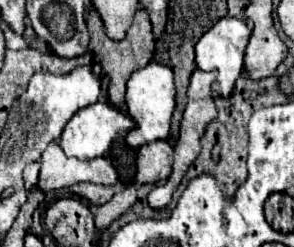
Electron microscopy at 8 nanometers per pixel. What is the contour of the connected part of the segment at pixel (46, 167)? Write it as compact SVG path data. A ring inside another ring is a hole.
M50 142L40 158L40 176L36 186L42 192L50 192L78 182L112 186L118 182L118 174L108 156L82 162L78 158L66 156L56 142Z

